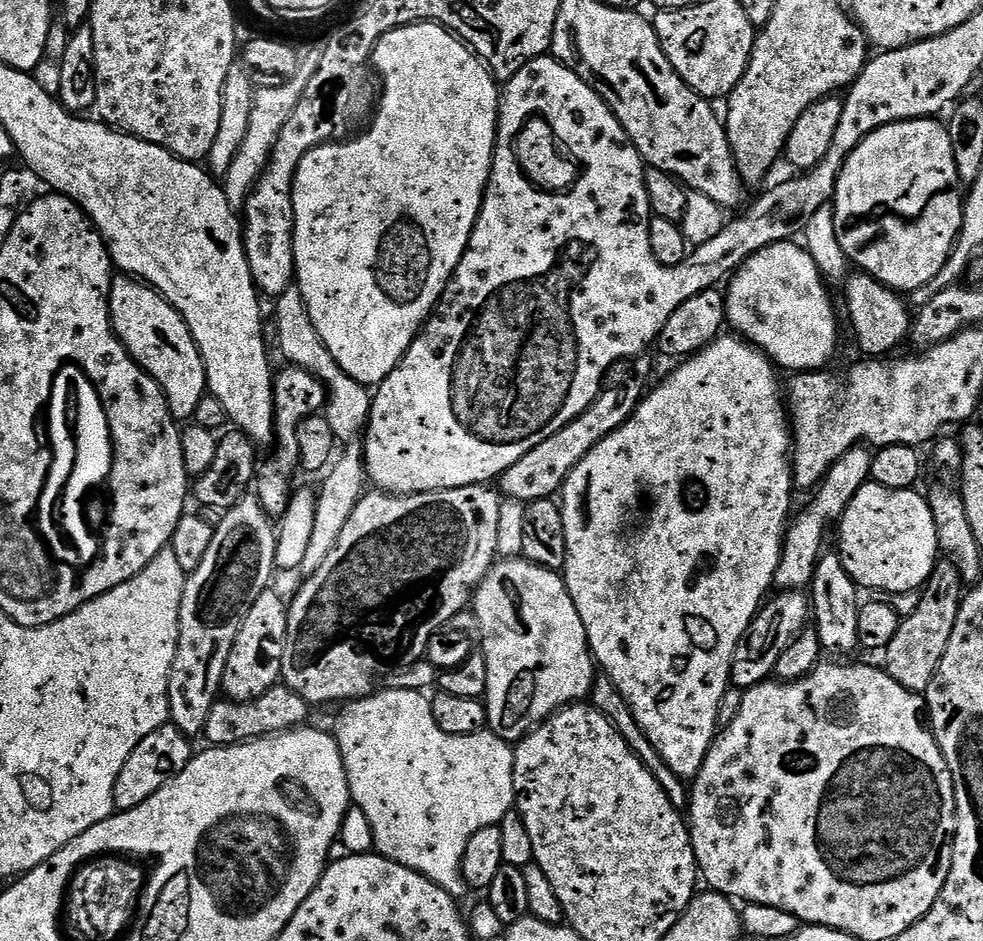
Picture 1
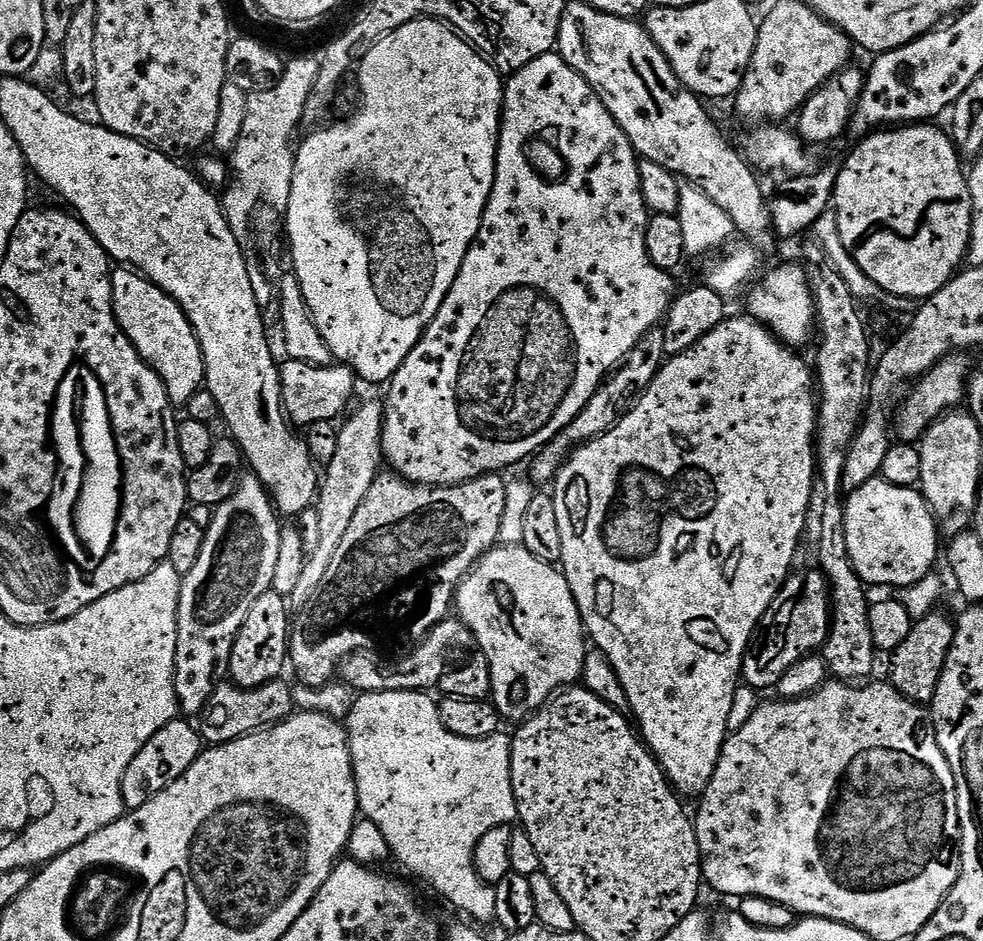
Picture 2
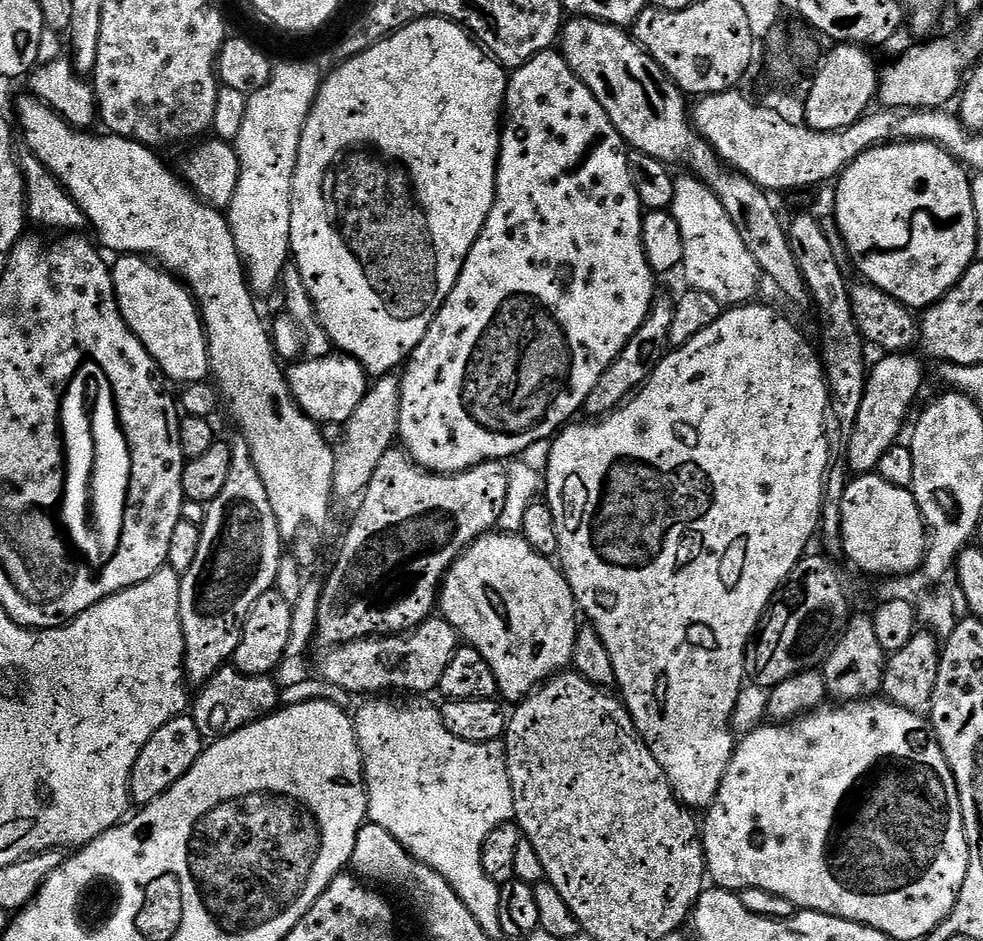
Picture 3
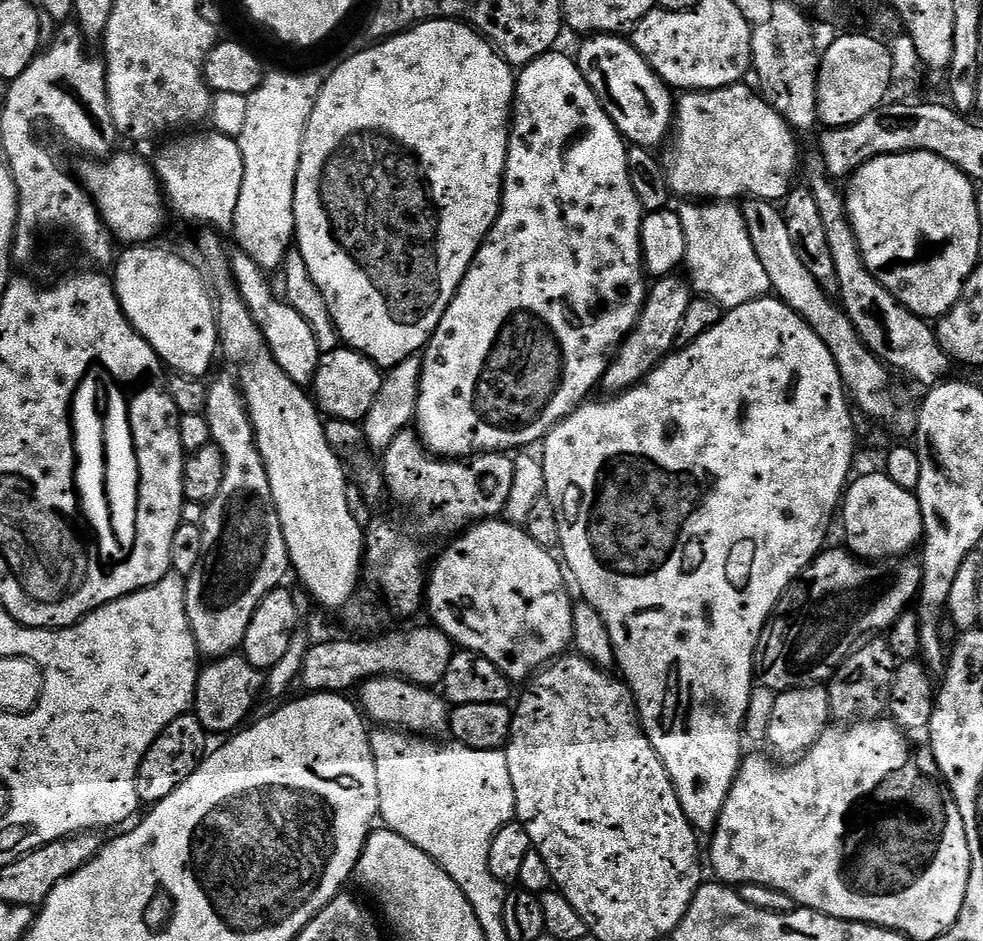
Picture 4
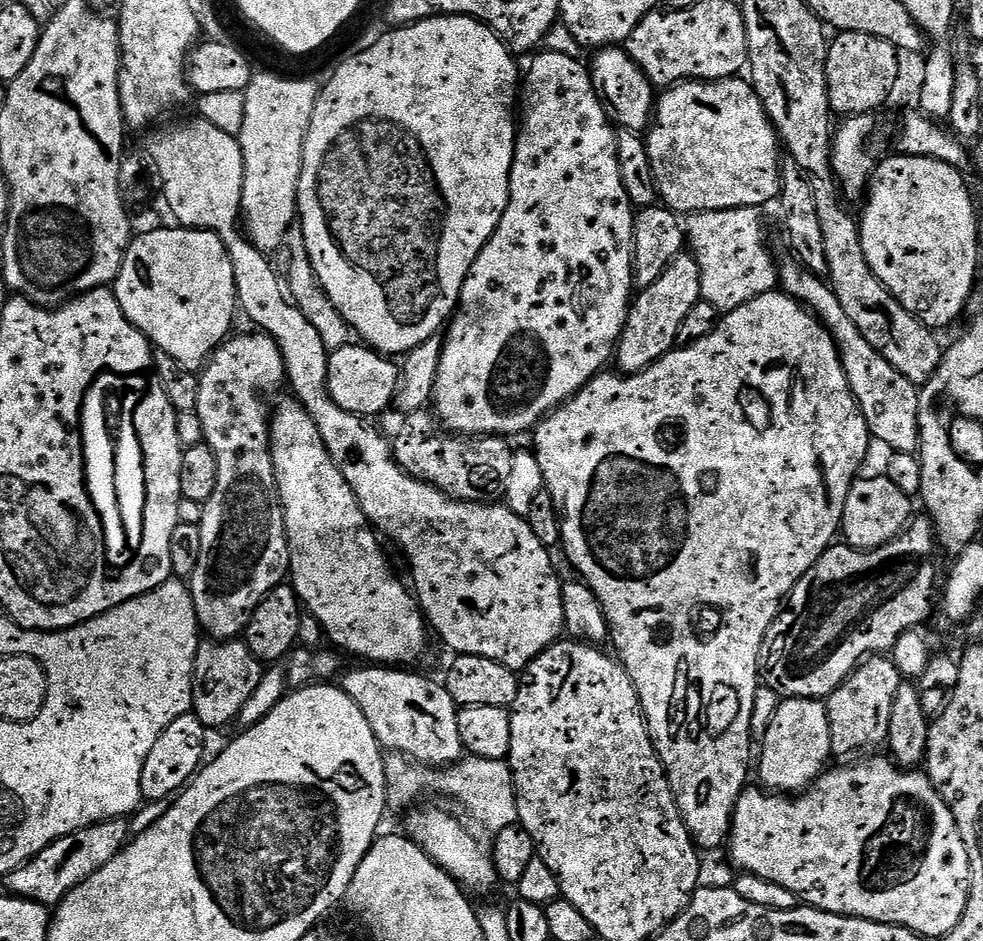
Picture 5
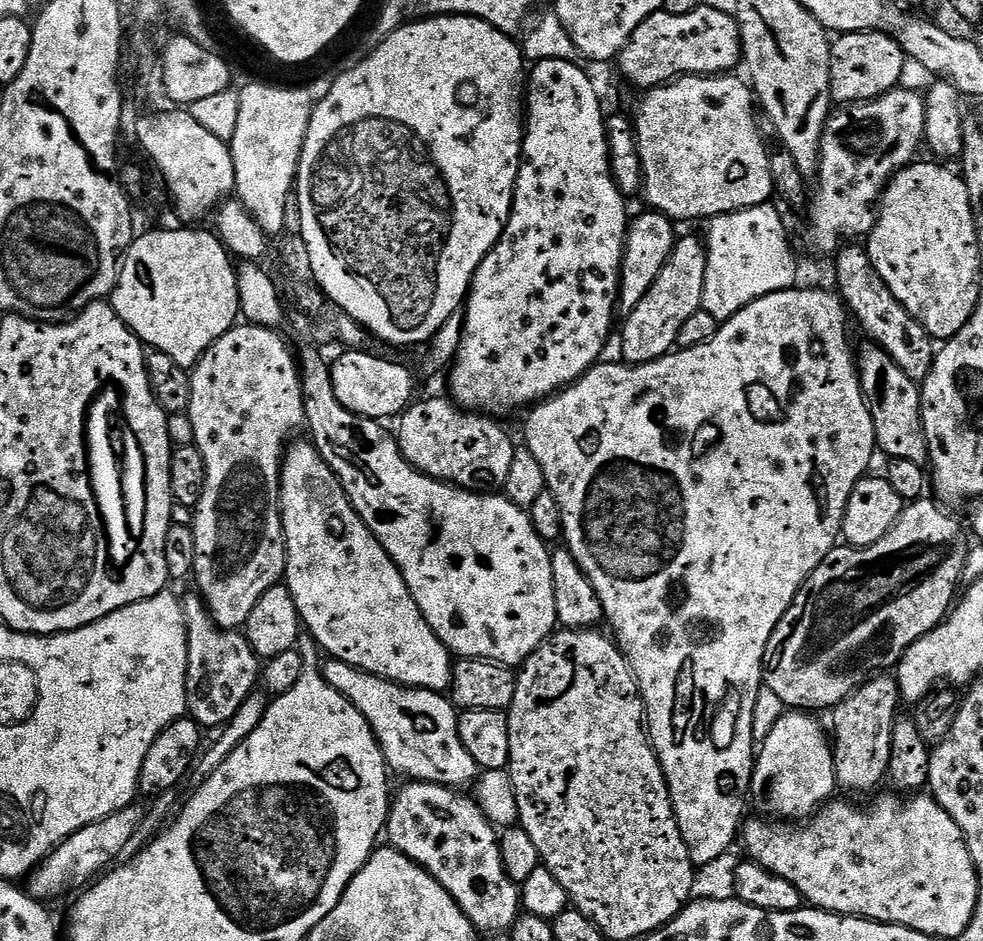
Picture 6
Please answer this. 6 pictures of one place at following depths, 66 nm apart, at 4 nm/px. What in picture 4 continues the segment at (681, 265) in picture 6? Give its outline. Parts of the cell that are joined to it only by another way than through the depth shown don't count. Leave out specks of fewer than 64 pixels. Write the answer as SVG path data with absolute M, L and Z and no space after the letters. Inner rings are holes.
M673 274L657 279L656 284L647 289L644 297L644 309L640 311L640 317L636 320L632 331L628 333L627 338L623 340L620 347L616 349L616 355L608 362L608 369L604 372L602 388L605 388L605 393L619 394L628 391L629 388L639 384L641 380L645 380L656 367L664 361L665 356L673 351L676 344L676 335L678 334L678 326L682 326L682 318L686 318L686 306L690 306L694 295L693 289L690 287L687 279L681 278L679 275Z

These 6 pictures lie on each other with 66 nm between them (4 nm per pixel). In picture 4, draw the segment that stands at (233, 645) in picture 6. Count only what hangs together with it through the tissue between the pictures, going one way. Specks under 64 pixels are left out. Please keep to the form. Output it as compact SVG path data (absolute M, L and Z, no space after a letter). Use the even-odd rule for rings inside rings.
M242 654L222 656L205 664L208 665L199 669L196 678L194 714L209 734L235 733L253 715L252 707L259 702L260 695L265 695L265 673L250 666L250 662Z

